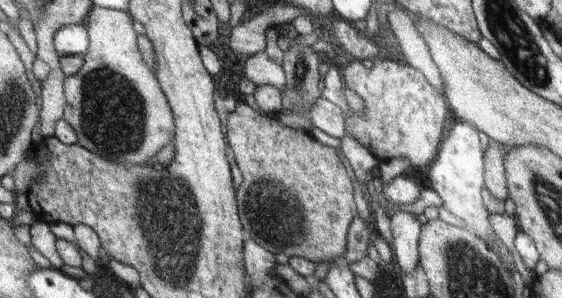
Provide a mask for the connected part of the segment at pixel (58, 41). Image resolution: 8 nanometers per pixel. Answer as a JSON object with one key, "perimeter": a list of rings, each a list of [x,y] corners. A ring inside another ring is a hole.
{"perimeter":[[[86,23],[60,28],[53,39],[53,46],[61,57],[87,55],[91,41]]]}

